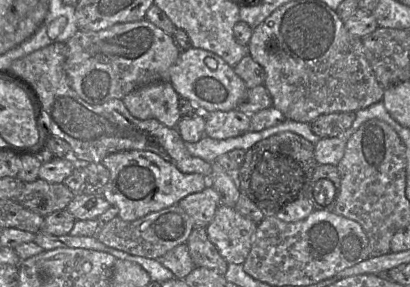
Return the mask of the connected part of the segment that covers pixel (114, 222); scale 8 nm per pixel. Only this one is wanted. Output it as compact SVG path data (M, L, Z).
M175 204L134 221L124 221L117 216L98 230L96 238L108 247L131 255L160 259L176 246L186 243L193 228L191 218L179 204Z

